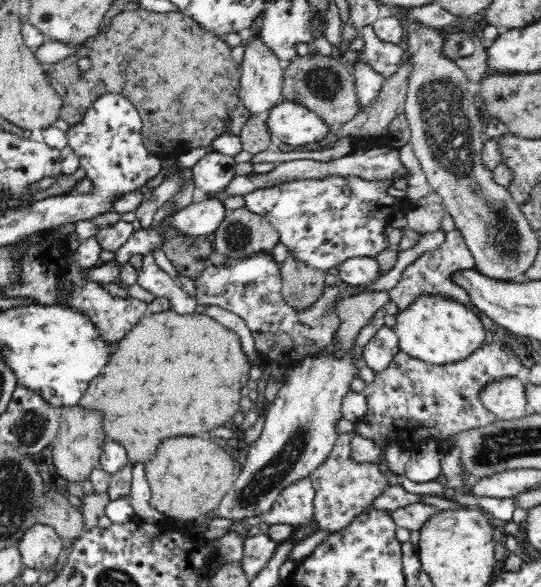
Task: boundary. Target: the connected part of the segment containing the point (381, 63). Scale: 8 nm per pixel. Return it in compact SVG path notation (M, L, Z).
M365 24L360 34L364 41L366 63L385 79L395 74L406 60L403 46L379 39L372 24Z

